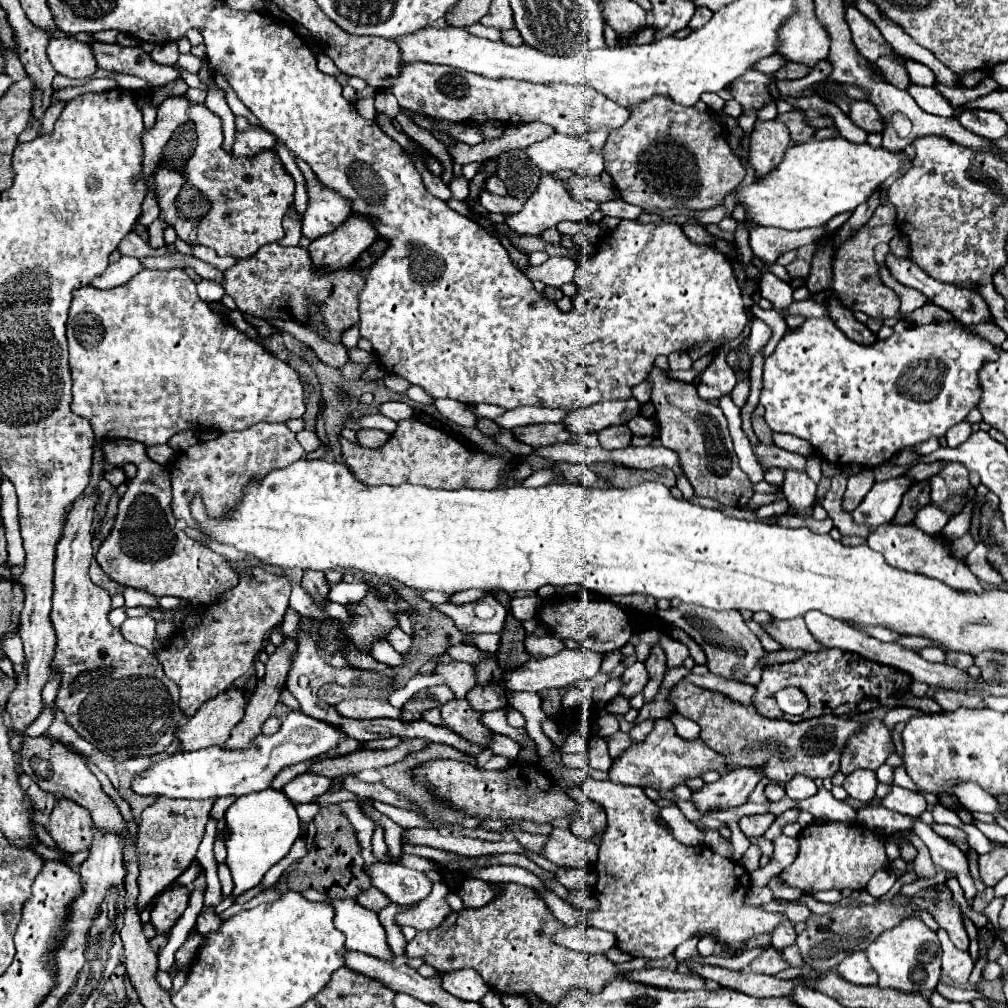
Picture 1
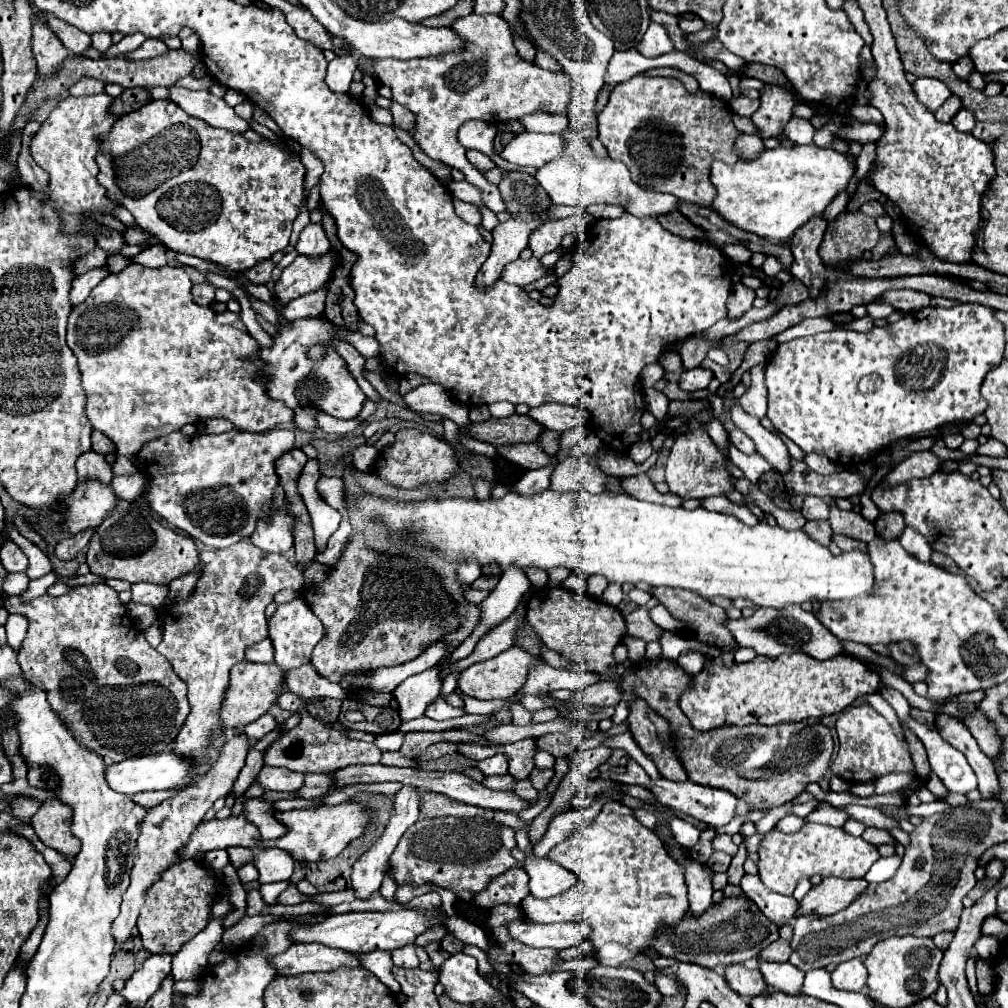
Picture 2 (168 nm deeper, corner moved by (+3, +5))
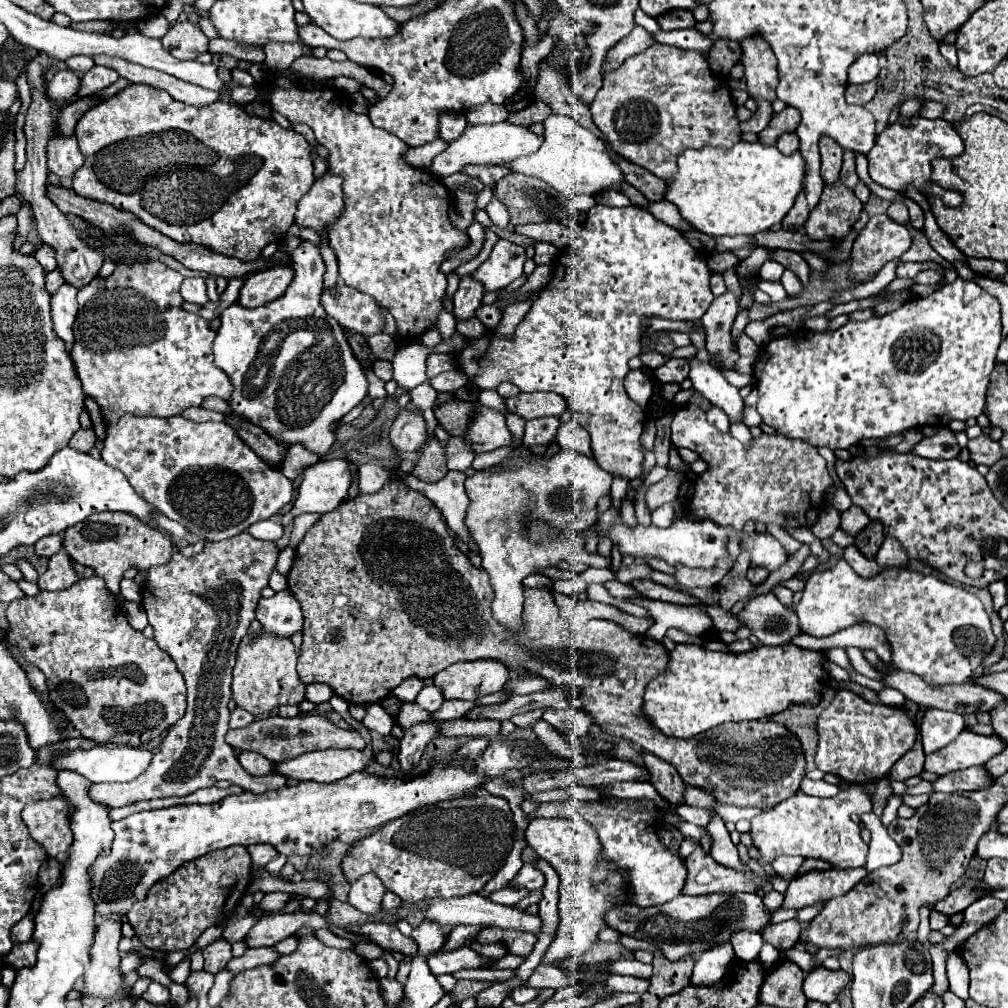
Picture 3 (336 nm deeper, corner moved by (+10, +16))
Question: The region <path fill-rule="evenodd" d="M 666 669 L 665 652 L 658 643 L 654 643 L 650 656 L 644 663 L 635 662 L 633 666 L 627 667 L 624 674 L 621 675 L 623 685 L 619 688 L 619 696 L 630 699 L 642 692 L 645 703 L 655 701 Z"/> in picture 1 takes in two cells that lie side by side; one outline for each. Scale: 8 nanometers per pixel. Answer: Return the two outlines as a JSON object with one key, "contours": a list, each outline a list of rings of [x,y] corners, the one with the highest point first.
{"contours":[[[[658,643],[652,645],[650,656],[645,660],[645,669],[647,669],[647,684],[642,690],[643,700],[645,703],[655,701],[655,696],[660,691],[664,674],[667,669],[665,652],[659,647]]],[[[635,662],[633,666],[627,667],[624,674],[621,675],[623,685],[619,688],[619,696],[622,698],[633,698],[642,692],[647,684],[648,673],[645,669],[645,663]]]]}

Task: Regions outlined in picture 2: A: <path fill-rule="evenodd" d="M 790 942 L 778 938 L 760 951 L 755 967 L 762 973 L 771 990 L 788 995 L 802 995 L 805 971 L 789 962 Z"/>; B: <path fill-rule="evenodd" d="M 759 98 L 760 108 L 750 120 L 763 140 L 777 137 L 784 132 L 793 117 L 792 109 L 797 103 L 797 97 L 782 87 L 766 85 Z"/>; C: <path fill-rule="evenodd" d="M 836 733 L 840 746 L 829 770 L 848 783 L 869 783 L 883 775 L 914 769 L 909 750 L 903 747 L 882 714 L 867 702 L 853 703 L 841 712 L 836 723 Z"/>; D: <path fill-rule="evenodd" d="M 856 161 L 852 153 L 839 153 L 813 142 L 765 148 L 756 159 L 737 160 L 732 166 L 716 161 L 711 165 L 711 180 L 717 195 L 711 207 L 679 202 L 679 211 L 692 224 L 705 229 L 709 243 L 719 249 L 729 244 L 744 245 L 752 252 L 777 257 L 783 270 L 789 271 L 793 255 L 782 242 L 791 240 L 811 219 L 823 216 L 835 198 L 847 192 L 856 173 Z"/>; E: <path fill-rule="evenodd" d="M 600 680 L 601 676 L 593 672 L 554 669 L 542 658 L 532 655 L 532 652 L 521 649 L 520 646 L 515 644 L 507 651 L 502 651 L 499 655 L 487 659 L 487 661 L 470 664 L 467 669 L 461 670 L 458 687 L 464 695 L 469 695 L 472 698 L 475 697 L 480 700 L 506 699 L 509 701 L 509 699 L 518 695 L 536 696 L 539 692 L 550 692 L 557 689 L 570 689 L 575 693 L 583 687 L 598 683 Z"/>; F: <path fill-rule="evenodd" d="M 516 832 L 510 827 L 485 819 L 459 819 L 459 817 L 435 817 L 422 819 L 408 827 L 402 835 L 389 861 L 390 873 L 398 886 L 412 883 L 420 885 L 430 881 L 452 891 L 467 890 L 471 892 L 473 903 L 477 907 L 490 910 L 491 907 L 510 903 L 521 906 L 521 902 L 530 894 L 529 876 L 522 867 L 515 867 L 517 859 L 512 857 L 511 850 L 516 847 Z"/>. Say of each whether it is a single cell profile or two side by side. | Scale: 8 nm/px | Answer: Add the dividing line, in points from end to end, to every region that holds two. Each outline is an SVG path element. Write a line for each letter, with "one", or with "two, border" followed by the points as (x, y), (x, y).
A: two, border (757, 959), (773, 961), (788, 962)
B: one
C: one
D: two, border (710, 207), (741, 230), (748, 230), (763, 238), (767, 238), (771, 242), (781, 243)
E: two, border (542, 659), (530, 671), (526, 682), (518, 692), (519, 694)
F: two, border (514, 867), (507, 868), (491, 879), (482, 890), (476, 891), (473, 894)

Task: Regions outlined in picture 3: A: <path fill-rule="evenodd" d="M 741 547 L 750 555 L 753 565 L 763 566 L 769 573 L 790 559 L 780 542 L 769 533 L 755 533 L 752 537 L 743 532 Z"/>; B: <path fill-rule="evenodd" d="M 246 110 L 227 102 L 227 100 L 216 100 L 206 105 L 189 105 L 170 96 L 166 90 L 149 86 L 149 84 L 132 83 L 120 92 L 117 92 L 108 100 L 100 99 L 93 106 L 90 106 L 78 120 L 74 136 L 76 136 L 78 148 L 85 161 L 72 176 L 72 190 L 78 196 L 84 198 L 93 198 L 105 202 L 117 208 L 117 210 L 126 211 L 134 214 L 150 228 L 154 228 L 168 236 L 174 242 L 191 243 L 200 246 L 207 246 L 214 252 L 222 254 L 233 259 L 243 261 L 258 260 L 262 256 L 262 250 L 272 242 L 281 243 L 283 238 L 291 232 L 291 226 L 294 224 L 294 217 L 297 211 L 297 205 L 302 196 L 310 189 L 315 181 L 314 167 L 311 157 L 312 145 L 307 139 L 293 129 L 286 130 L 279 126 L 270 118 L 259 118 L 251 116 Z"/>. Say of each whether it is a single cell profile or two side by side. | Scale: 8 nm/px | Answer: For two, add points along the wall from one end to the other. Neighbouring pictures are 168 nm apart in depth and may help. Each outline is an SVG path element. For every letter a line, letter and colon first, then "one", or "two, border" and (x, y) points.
A: one
B: one

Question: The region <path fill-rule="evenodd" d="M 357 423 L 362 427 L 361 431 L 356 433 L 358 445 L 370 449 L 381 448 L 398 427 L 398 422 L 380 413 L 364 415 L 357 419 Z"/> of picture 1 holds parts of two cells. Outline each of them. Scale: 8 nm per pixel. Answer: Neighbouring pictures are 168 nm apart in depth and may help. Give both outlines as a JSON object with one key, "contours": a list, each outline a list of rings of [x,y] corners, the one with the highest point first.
{"contours":[[[[372,413],[369,415],[364,415],[363,417],[357,419],[357,423],[362,428],[383,430],[384,432],[387,432],[390,435],[396,432],[396,428],[398,427],[398,422],[394,422],[394,420],[386,418],[380,413]]],[[[362,428],[356,433],[358,445],[365,448],[381,448],[390,437],[390,434],[379,429]]]]}

